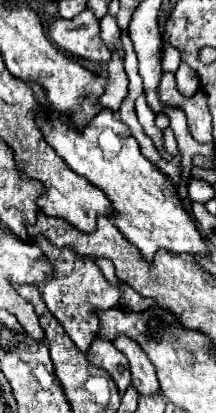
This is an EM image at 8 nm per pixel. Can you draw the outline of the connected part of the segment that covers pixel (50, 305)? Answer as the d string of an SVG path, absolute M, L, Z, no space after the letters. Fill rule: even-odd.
M36 236L36 244L54 268L54 272L42 284L42 300L46 308L60 320L60 324L64 326L64 330L68 332L76 348L80 352L86 352L100 328L98 318L94 316L94 310L116 308L122 298L122 290L116 288L112 282L108 282L102 270L92 260L80 262L76 254L68 254L68 250L56 250L50 242L46 242L46 238L40 238L40 236Z

